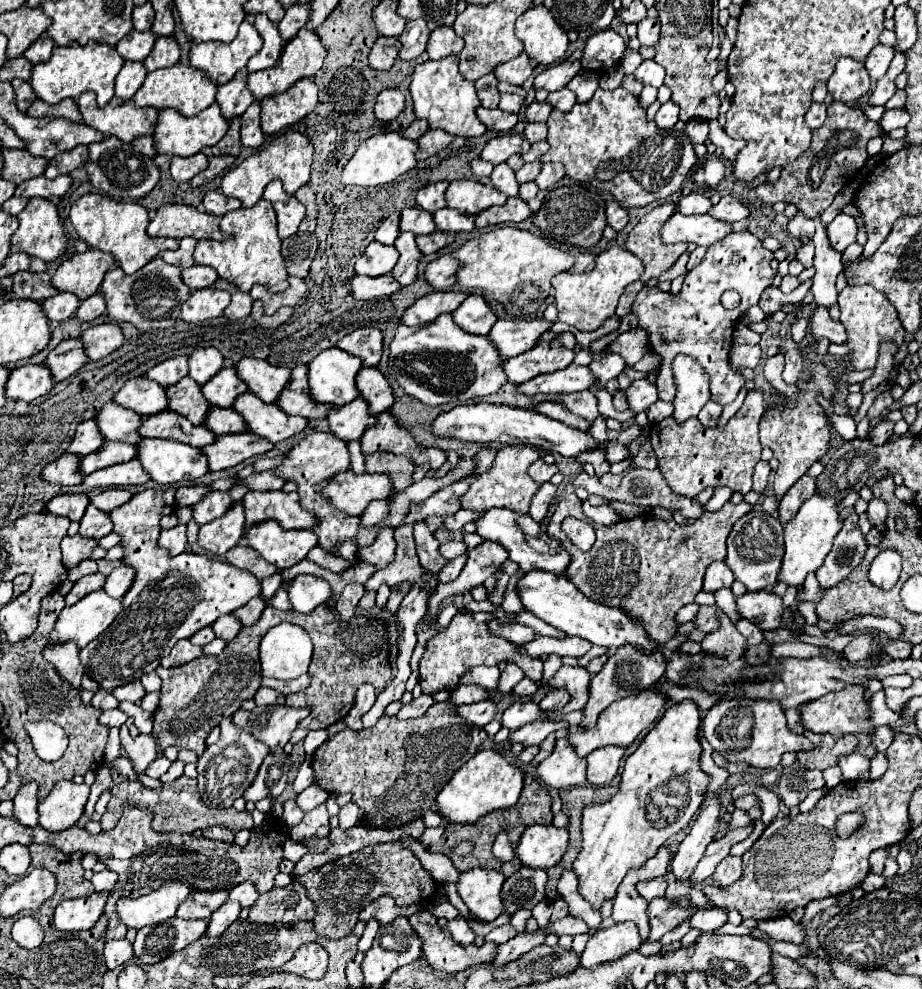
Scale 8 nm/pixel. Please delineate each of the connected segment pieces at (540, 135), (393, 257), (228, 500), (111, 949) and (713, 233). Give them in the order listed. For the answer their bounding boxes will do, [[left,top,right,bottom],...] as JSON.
[[524,123,548,143],[356,241,398,277],[194,491,234,525],[104,939,134,969],[662,213,732,245]]

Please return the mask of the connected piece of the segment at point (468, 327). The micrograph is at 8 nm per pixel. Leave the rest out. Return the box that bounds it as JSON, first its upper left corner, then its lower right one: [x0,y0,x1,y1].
[454,295,498,335]

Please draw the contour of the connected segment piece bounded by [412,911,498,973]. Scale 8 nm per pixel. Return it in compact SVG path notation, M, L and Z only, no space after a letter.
M420 911L420 913L412 915L412 927L422 937L422 941L424 941L424 955L426 955L428 963L434 969L442 969L442 971L448 971L448 973L458 973L458 971L464 971L468 967L474 967L474 965L492 963L496 959L496 955L498 955L498 947L492 945L492 943L484 943L482 947L458 945L446 929L438 927L436 917L430 911Z

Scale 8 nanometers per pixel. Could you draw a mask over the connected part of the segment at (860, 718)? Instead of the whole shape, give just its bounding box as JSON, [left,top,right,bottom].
[800,685,874,739]

